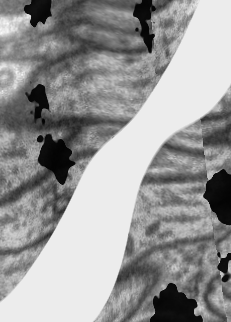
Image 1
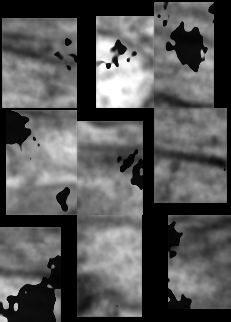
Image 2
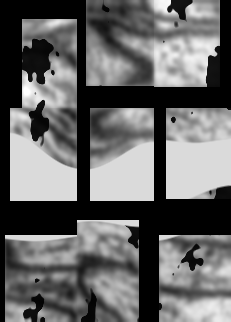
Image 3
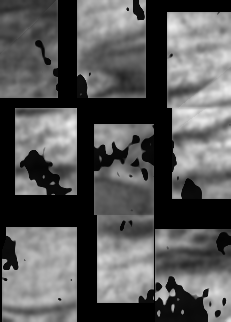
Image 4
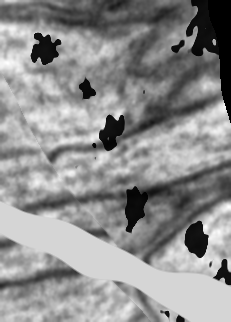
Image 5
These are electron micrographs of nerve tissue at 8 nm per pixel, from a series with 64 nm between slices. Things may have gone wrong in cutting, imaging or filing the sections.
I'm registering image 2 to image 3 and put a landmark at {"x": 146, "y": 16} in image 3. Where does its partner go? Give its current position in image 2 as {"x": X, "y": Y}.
{"x": 207, "y": 224}

